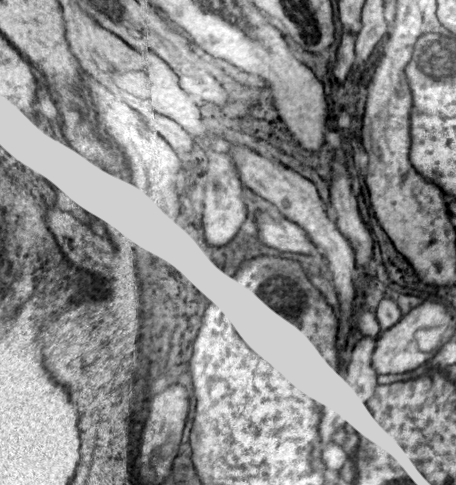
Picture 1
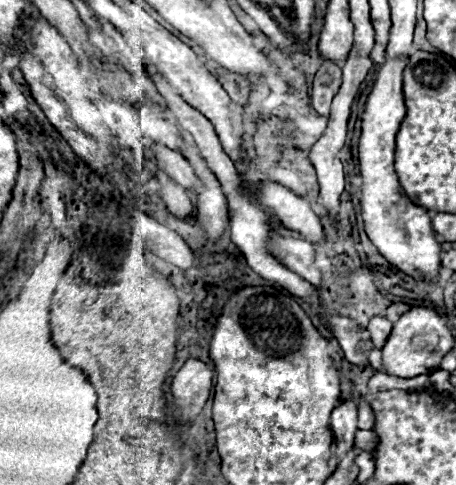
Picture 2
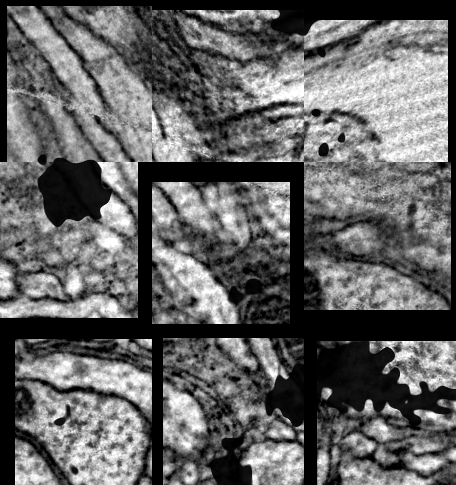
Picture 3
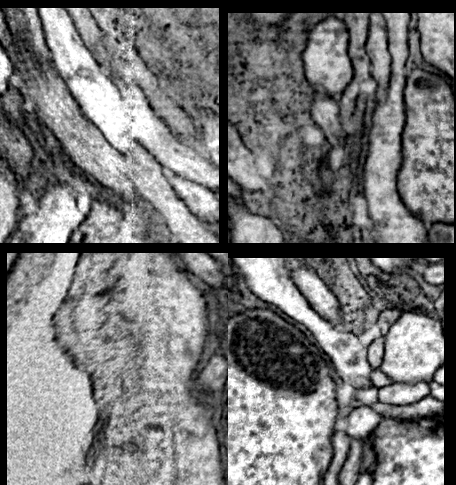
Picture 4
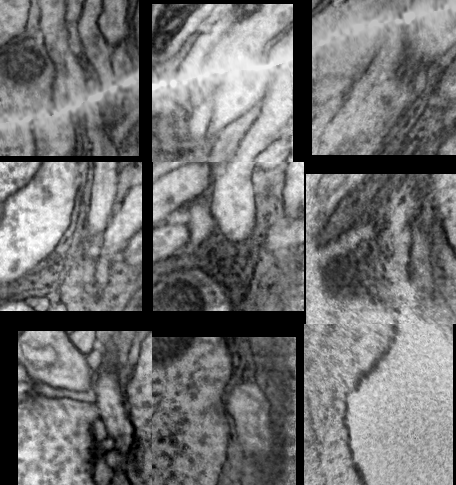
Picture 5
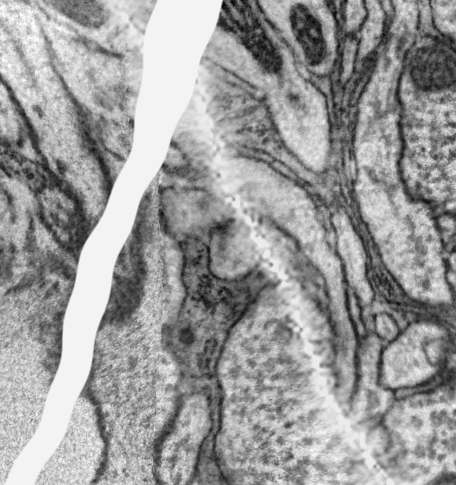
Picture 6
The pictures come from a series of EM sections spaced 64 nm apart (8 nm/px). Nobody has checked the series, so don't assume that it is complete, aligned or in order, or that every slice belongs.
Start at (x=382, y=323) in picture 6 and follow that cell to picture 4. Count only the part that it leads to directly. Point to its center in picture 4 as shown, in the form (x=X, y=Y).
(x=377, y=350)

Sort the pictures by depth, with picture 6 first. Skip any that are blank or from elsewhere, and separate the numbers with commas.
6, 1, 5, 2, 3, 4

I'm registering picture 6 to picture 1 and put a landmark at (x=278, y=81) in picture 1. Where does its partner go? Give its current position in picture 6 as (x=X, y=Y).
(x=283, y=95)

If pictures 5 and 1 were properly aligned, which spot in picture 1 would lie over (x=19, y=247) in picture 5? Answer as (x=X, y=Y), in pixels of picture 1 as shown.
(x=429, y=240)

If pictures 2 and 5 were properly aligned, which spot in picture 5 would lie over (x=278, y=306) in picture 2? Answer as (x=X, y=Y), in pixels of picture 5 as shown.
(x=167, y=296)

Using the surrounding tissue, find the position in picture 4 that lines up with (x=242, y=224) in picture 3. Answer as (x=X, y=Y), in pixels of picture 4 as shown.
(x=188, y=270)

